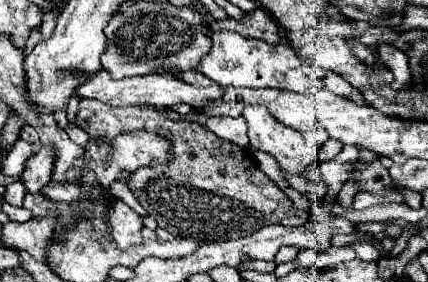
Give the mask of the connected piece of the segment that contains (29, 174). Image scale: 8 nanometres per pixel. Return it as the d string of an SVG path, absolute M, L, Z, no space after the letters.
M43 145L39 153L35 153L31 161L27 161L21 181L27 185L29 193L39 193L51 181L51 173L55 169L53 163L55 163L53 145Z

